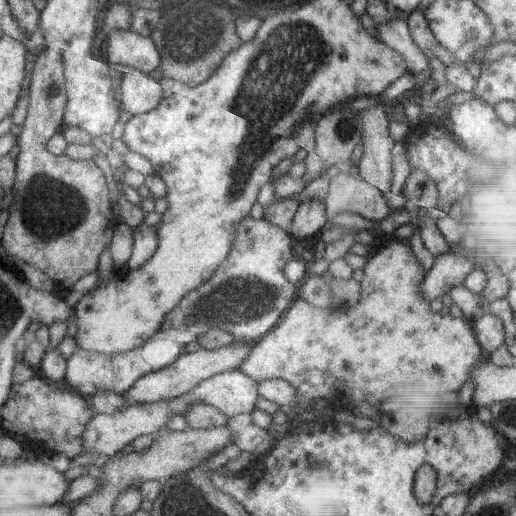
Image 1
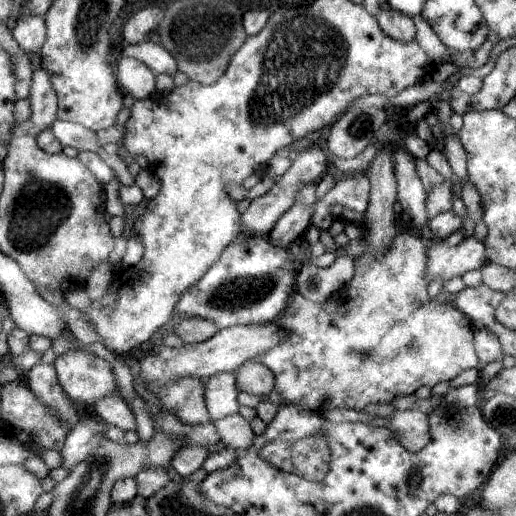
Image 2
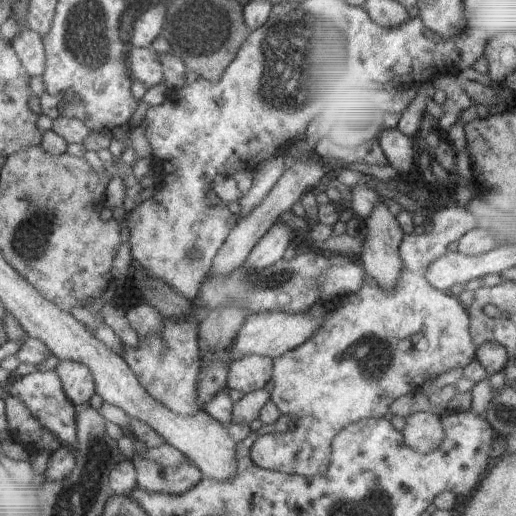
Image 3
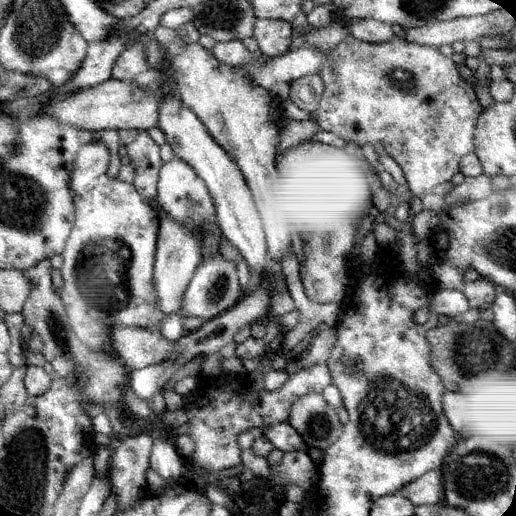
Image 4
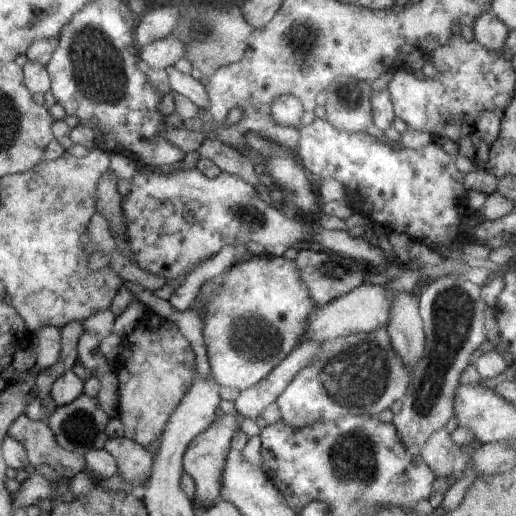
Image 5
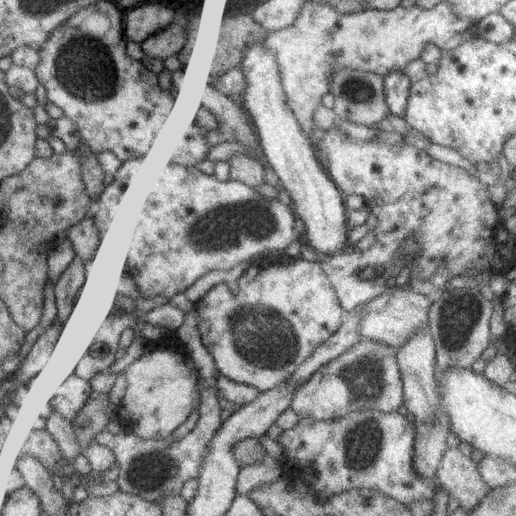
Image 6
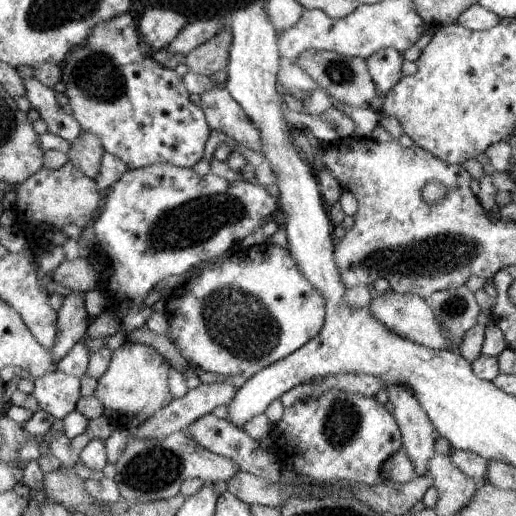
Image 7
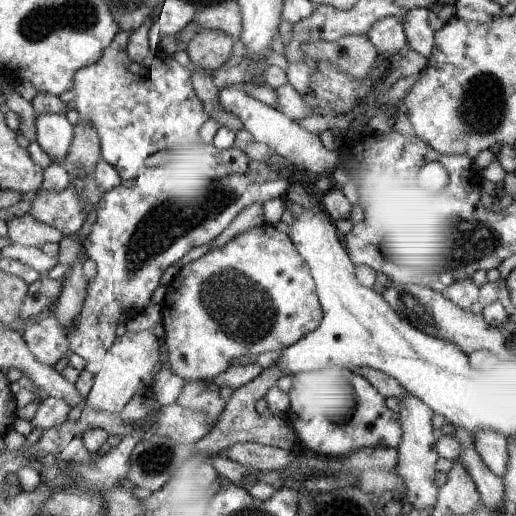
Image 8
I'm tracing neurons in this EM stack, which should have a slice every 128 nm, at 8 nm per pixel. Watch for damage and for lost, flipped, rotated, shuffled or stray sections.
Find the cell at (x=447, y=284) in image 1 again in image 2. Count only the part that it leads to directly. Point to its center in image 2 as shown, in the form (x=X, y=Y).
(x=447, y=263)

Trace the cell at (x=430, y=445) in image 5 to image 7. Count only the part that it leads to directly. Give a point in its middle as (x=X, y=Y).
(x=456, y=489)

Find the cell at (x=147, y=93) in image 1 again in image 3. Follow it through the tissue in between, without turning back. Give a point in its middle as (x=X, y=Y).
(x=145, y=67)

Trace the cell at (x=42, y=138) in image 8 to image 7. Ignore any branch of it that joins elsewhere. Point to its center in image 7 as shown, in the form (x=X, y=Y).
(x=44, y=100)

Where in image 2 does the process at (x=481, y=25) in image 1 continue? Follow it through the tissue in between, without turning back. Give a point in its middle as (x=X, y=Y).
(x=455, y=17)

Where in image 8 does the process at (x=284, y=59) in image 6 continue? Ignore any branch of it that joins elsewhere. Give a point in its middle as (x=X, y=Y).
(x=328, y=24)

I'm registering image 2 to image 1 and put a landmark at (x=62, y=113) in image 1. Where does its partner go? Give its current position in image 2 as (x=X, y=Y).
(x=53, y=110)

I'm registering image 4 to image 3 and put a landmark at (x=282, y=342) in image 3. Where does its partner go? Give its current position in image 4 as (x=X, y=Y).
(x=177, y=226)

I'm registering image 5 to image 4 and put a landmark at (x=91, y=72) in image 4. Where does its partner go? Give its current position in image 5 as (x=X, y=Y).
(x=211, y=504)

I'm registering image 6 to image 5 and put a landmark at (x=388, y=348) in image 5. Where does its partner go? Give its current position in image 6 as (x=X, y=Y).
(x=398, y=352)

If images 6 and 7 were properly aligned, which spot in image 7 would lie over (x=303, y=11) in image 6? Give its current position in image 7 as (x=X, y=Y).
(x=295, y=8)

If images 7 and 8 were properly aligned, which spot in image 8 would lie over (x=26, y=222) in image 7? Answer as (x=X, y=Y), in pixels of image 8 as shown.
(x=23, y=233)

